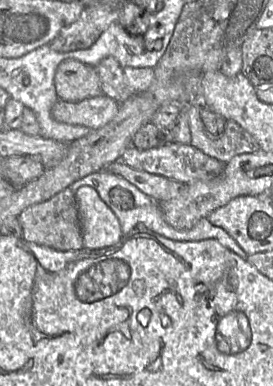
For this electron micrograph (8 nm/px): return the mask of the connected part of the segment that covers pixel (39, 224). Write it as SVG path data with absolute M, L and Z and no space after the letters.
M69 187L44 202L26 208L17 218L22 227L21 237L27 241L59 251L76 251L83 248L75 192Z

